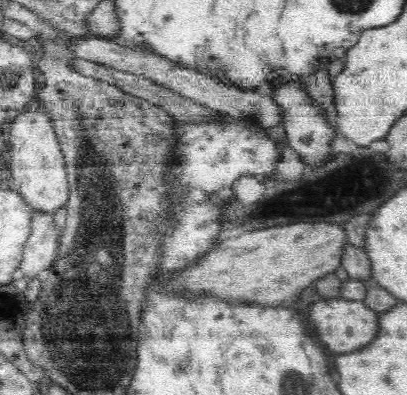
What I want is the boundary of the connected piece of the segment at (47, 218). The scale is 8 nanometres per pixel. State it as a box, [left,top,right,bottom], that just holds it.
[17,213,58,278]

